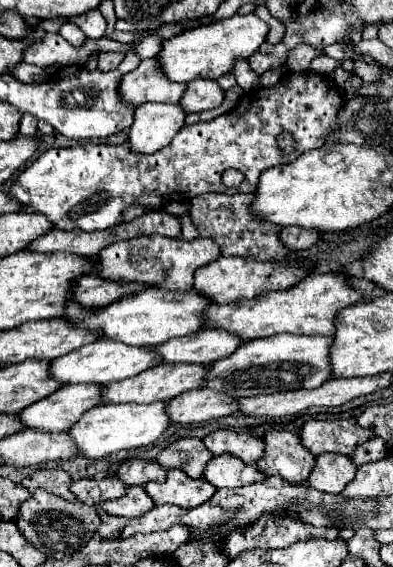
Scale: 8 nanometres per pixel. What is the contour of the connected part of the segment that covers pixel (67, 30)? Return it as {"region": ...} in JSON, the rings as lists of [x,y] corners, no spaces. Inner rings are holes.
{"region":[[[64,23],[60,27],[60,35],[74,47],[80,47],[82,43],[86,43],[86,35],[82,33],[82,29],[78,29],[78,25],[72,25],[72,23]]]}

